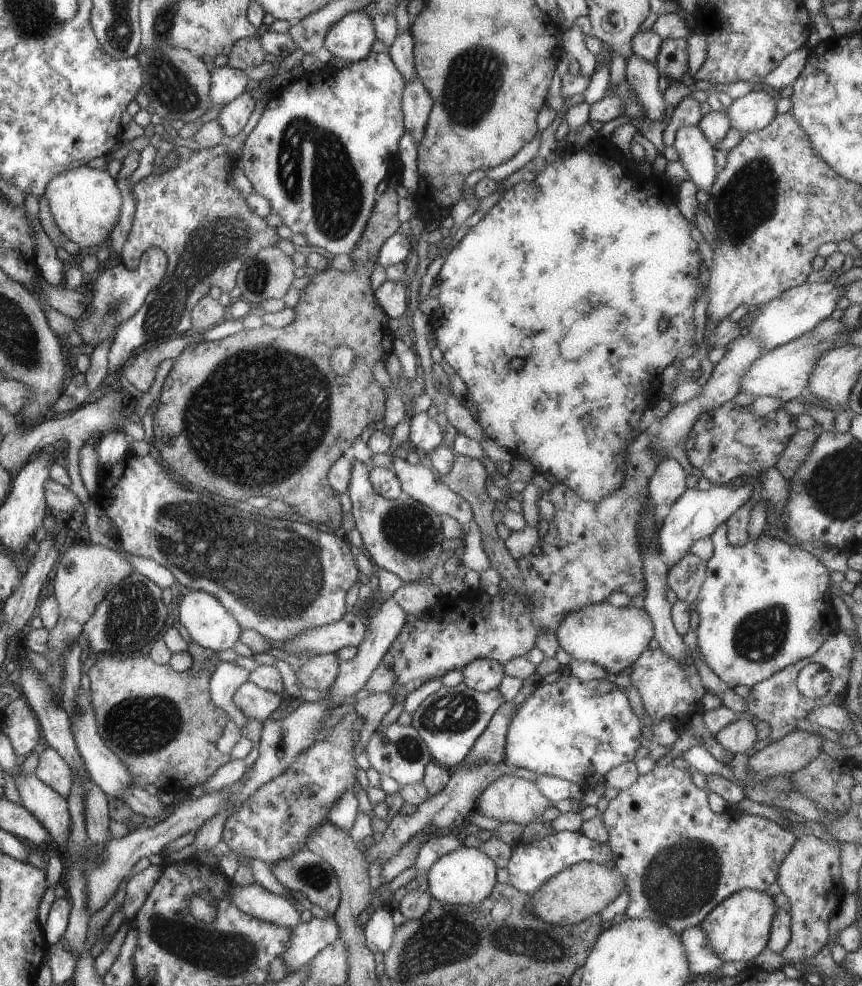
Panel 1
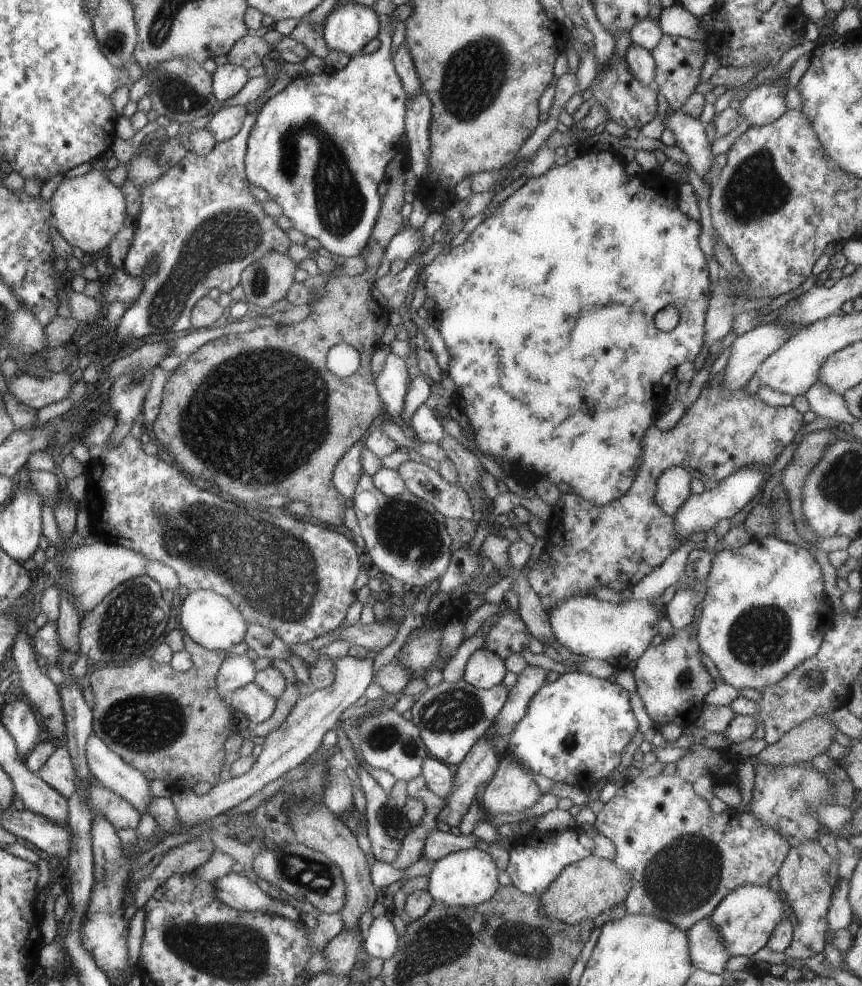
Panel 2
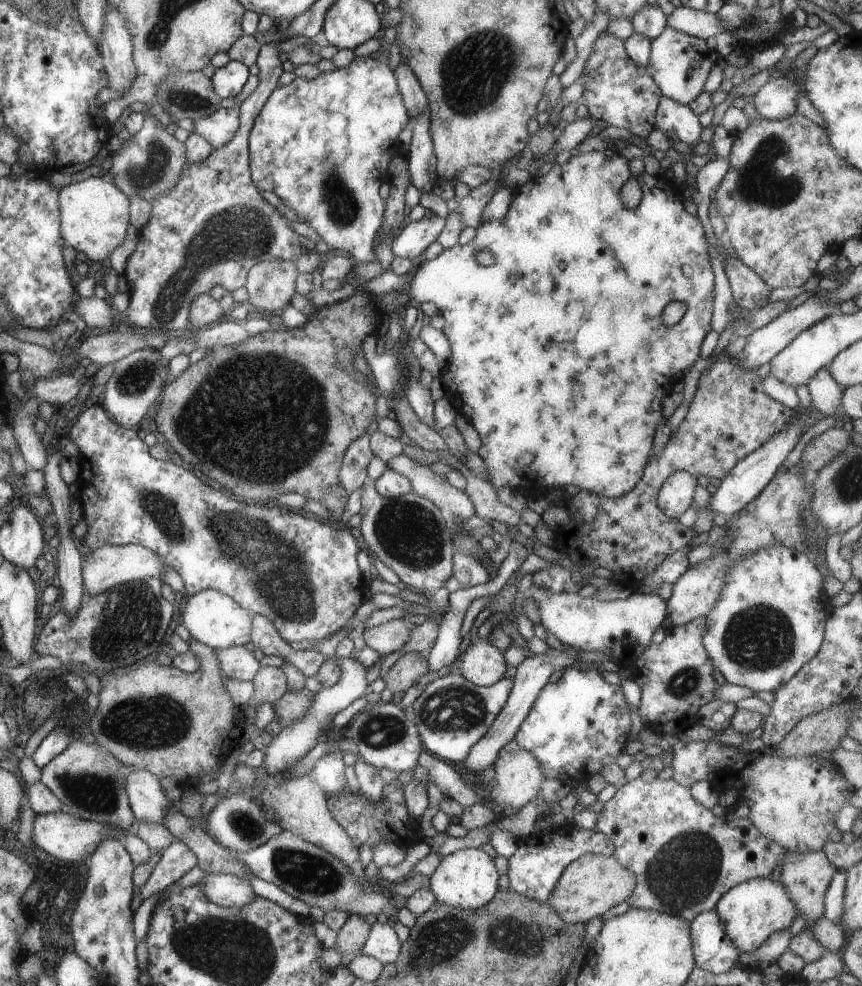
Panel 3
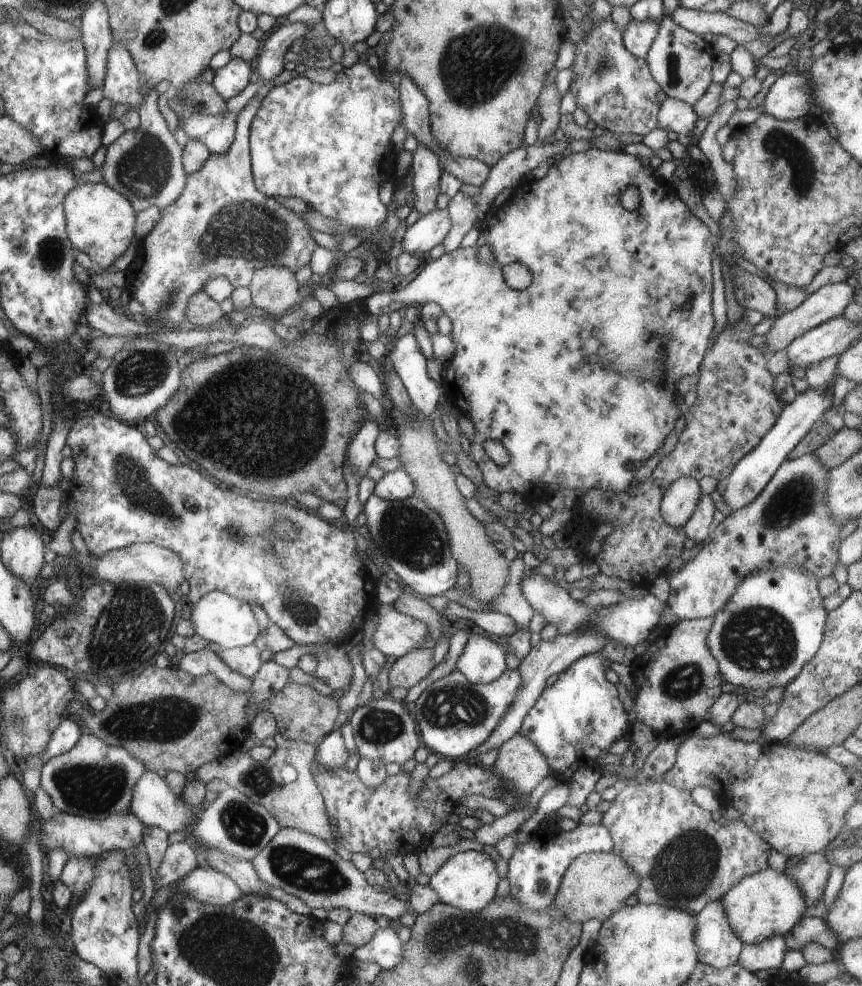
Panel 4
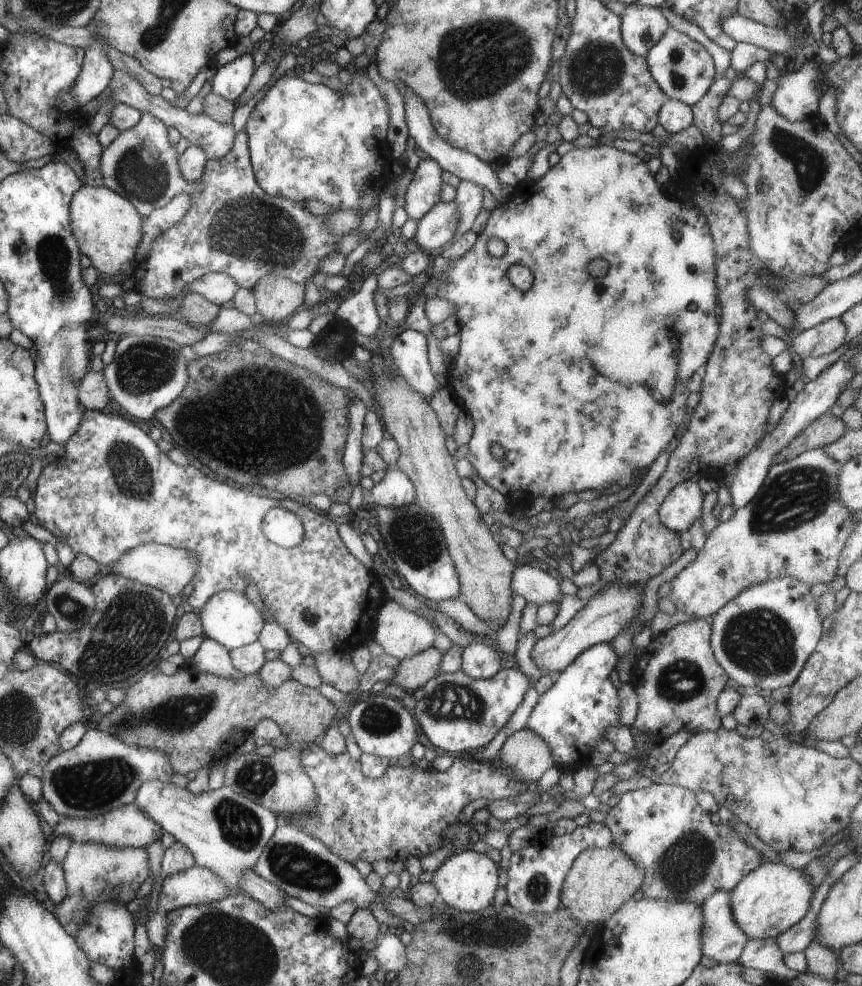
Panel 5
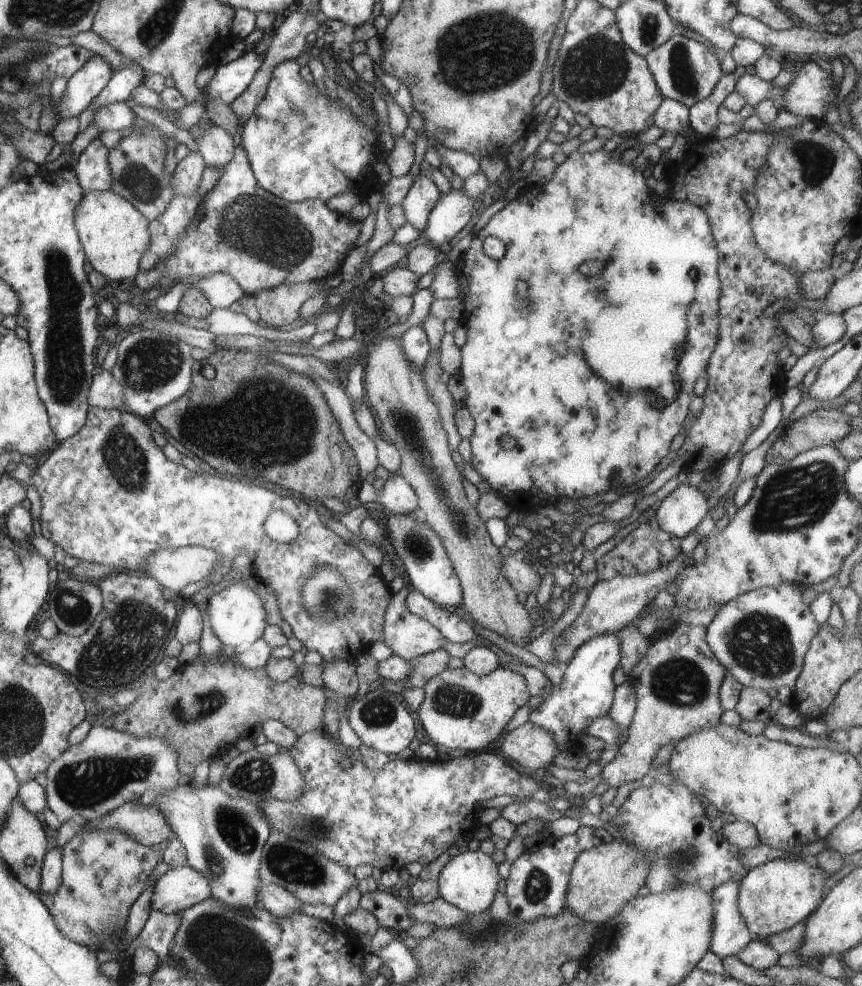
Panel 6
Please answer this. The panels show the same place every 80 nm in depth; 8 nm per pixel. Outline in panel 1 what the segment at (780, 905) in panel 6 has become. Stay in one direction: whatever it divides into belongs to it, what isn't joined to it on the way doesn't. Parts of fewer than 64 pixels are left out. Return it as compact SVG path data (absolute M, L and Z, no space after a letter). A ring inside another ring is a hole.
M740 890L720 902L702 920L700 928L704 930L705 938L708 938L708 946L722 962L746 962L754 959L767 947L776 908L773 896L766 891Z

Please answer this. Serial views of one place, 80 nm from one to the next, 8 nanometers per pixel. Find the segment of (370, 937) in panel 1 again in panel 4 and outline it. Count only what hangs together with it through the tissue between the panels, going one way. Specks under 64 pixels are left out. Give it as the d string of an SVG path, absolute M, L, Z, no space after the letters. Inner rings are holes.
M395 925L388 926L375 932L370 942L356 947L352 958L358 961L376 963L382 970L392 970L401 961L404 945L396 933Z

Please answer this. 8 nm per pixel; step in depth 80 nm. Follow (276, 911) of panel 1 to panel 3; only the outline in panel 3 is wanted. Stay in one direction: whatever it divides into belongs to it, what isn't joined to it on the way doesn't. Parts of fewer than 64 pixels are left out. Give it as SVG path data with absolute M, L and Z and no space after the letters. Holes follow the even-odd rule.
M210 873L199 884L207 898L218 906L242 908L258 900L251 882L234 874Z

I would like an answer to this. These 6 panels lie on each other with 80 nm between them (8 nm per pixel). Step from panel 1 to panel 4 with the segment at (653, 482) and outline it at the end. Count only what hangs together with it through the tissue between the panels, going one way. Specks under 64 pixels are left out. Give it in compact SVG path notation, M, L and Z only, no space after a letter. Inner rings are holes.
M680 477L669 486L661 500L662 518L674 528L682 528L696 510L702 495L697 480Z

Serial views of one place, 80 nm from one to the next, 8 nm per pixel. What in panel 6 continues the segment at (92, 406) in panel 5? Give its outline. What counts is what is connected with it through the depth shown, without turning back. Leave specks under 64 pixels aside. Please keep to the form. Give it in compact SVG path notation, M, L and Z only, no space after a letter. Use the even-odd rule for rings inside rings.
M102 369L96 376L92 376L92 384L88 390L88 402L94 408L124 408L124 388L114 378L112 372Z

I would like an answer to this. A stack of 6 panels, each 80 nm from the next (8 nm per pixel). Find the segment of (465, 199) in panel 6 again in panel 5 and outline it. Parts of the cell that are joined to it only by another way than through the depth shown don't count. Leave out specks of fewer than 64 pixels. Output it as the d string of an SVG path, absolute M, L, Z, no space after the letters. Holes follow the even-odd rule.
M454 201L438 202L432 210L420 218L412 239L422 252L432 252L436 248L447 248L456 230L458 230L456 204Z

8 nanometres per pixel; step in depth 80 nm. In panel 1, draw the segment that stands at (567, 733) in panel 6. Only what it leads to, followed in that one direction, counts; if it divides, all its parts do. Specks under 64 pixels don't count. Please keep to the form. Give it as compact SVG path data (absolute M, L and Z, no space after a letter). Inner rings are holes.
M562 675L554 684L538 684L516 708L508 726L503 762L507 766L572 782L587 792L598 784L605 784L604 778L611 769L634 760L642 738L641 722L622 688L606 679L582 682L573 675Z

